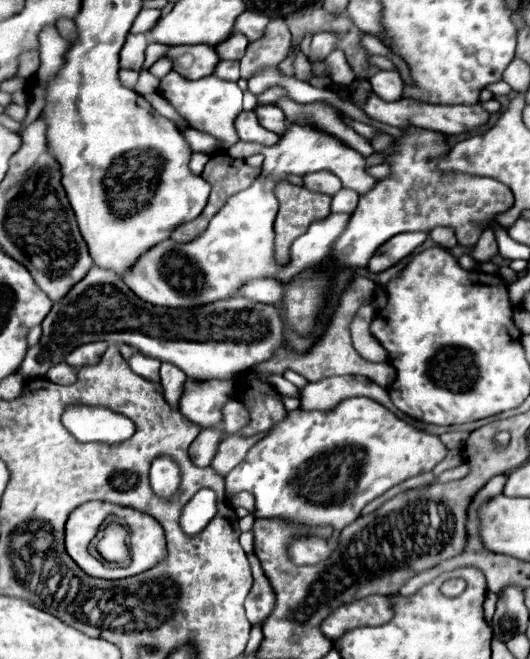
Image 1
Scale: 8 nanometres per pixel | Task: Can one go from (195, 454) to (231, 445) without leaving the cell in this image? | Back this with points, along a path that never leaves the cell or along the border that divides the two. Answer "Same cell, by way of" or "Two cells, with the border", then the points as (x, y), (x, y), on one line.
Two cells, with the border (210, 467), (210, 464), (212, 463), (214, 456), (216, 455), (216, 450), (218, 449), (220, 442), (225, 438), (225, 435)

